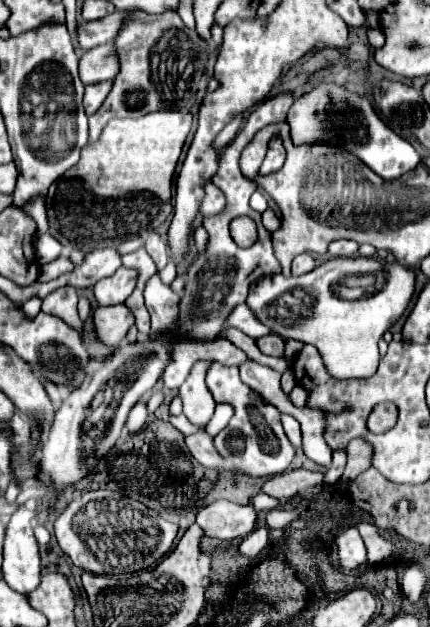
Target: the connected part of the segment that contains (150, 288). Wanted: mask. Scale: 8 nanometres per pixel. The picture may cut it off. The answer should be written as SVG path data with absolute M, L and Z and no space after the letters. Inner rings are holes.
M158 275L148 279L148 283L144 287L144 301L146 301L146 309L152 317L154 333L174 327L180 295L176 295L168 285L162 285Z

